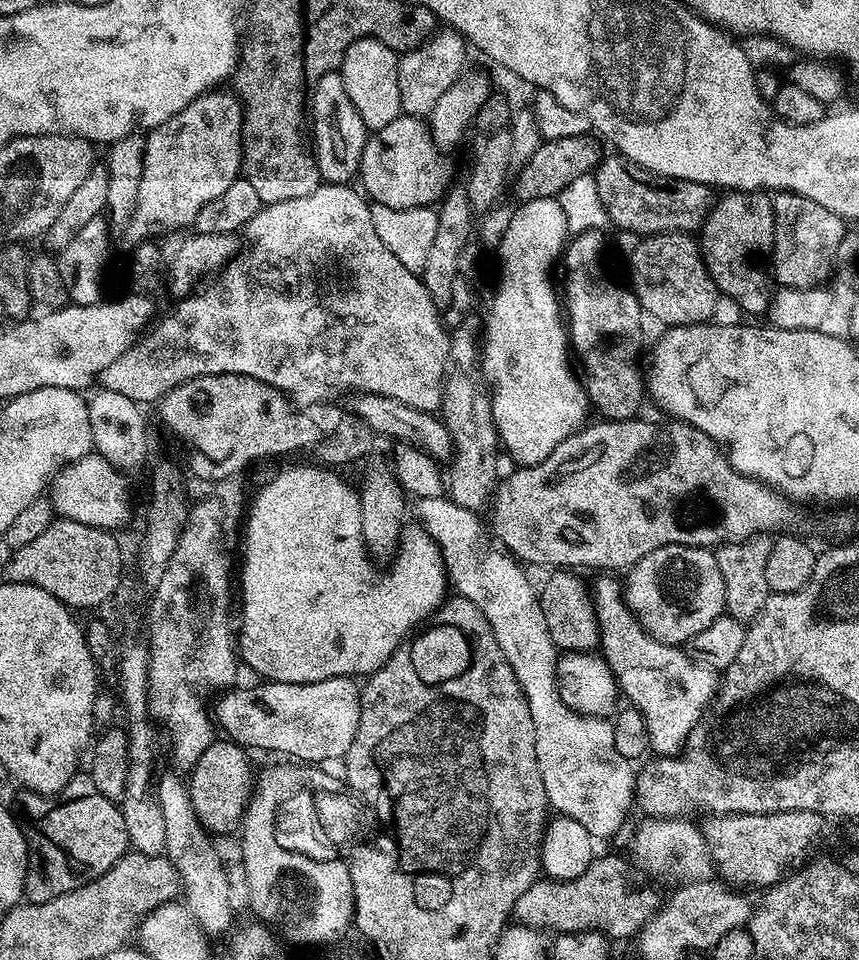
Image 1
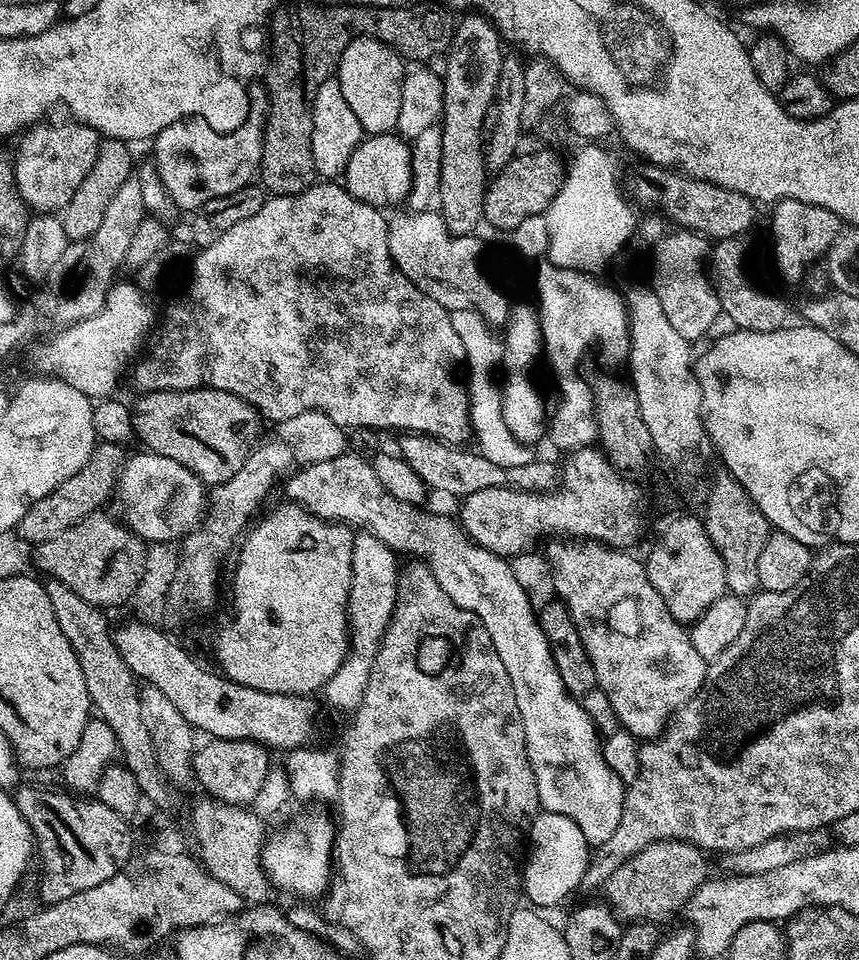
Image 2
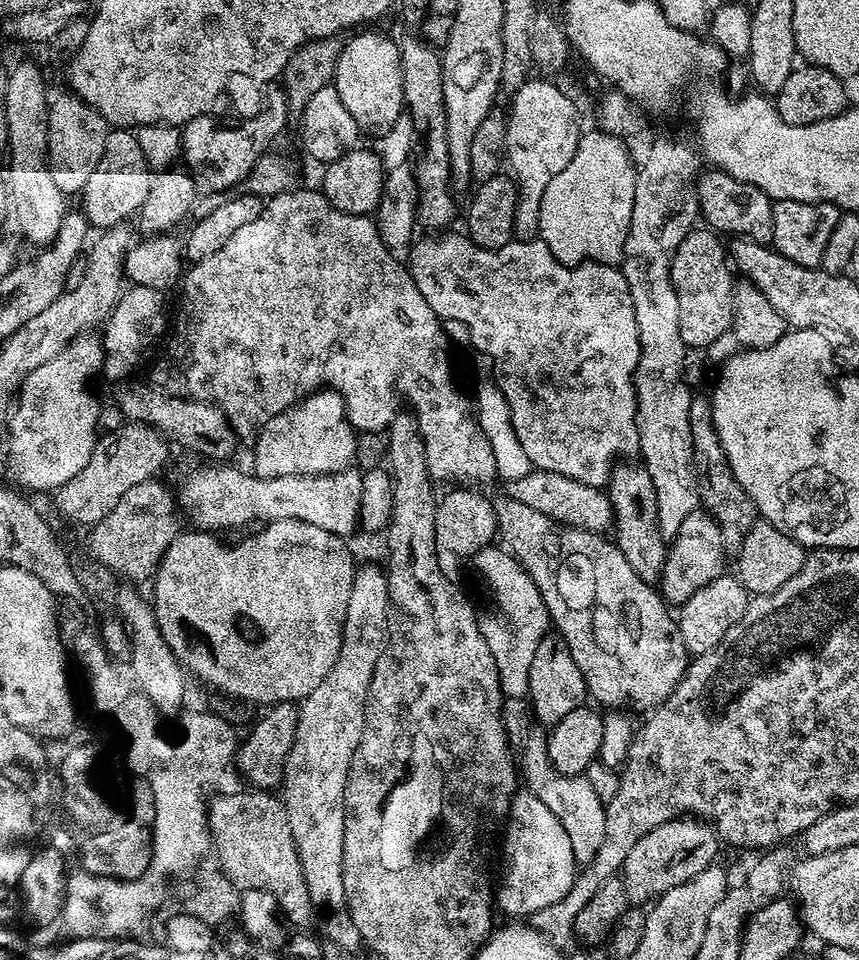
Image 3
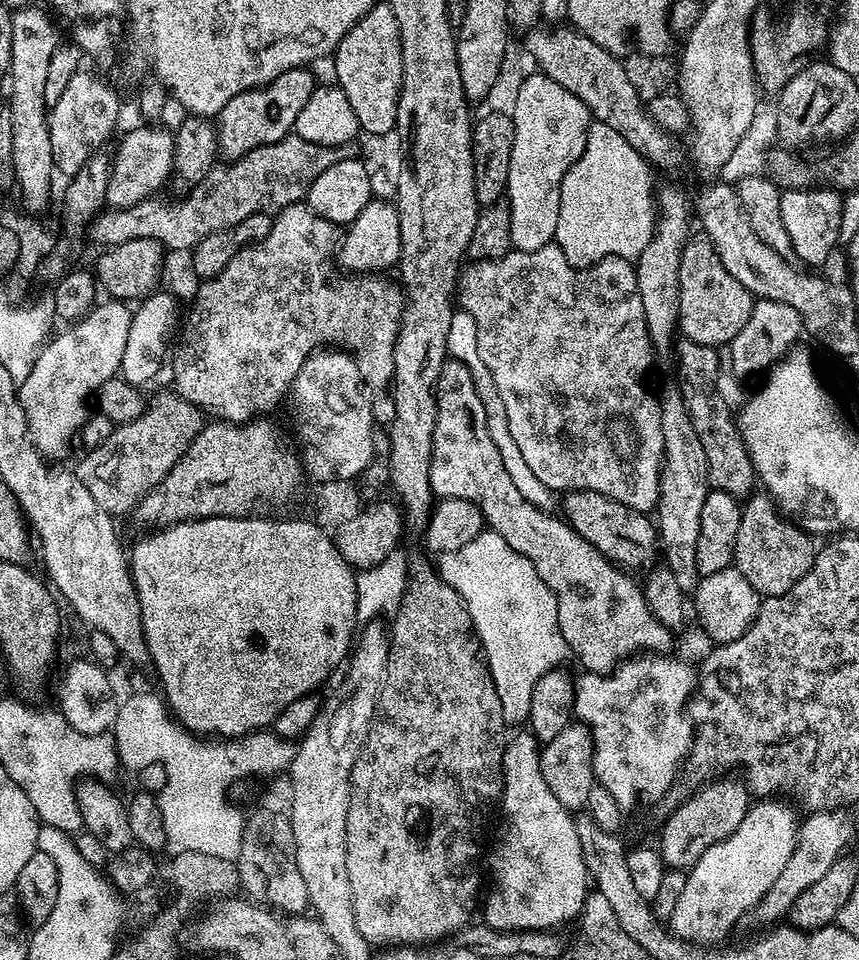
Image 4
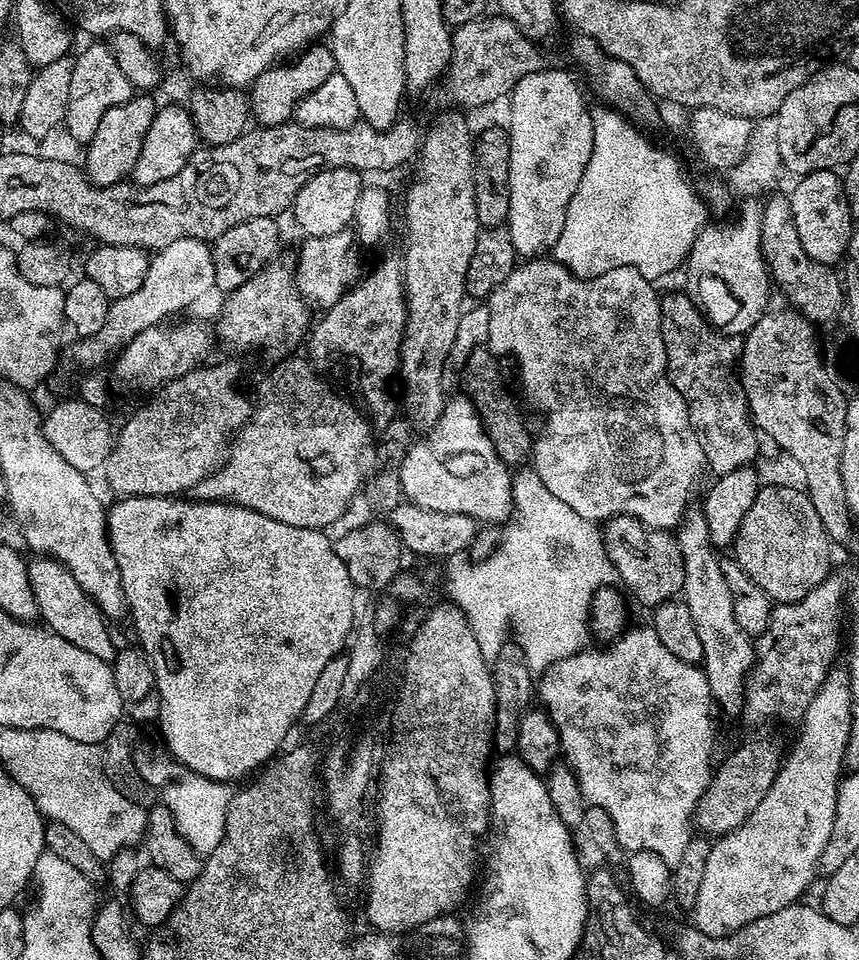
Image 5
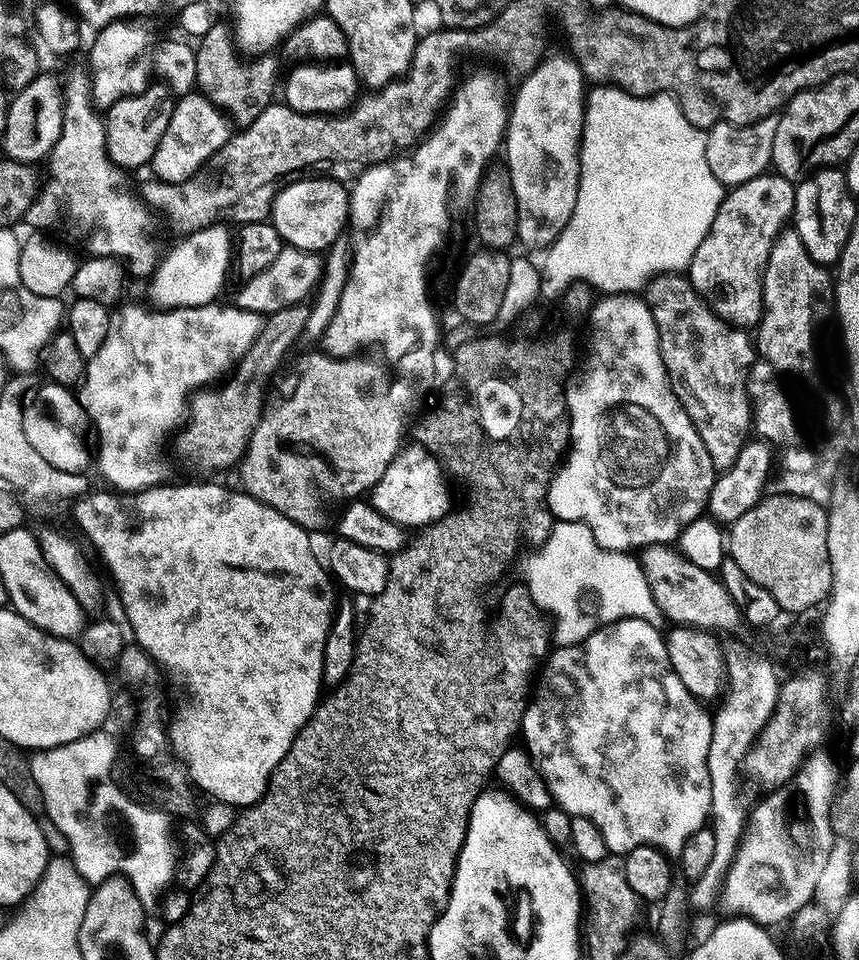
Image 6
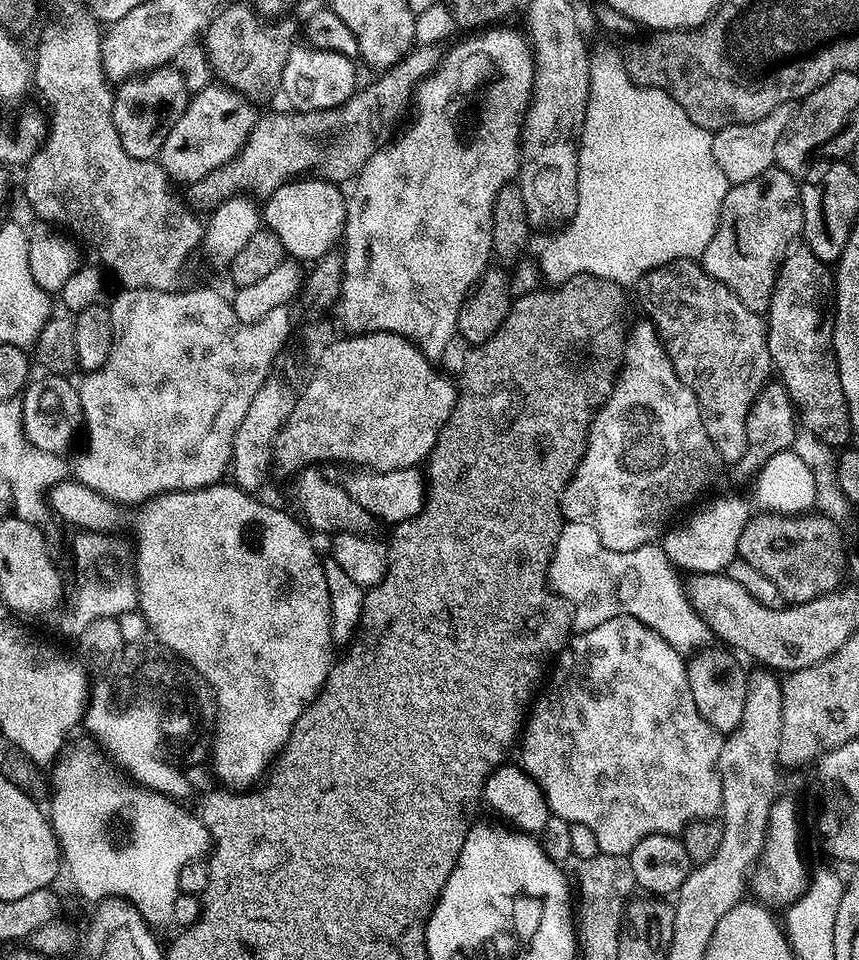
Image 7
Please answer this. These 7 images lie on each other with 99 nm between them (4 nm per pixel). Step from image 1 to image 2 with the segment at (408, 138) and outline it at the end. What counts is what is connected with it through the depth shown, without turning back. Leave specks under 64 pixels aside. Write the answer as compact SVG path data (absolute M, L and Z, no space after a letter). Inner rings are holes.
M396 132L365 135L354 154L350 154L350 162L346 162L342 183L350 194L354 194L354 198L381 210L387 209L387 204L405 201L412 185L412 150L409 141Z

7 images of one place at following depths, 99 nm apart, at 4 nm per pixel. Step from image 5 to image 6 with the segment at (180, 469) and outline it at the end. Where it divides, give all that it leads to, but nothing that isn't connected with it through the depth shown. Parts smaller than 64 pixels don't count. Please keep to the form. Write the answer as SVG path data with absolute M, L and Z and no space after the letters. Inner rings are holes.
M306 302L271 312L265 319L263 330L251 343L246 355L241 357L233 372L215 386L197 389L190 398L189 417L194 429L187 432L188 438L180 452L183 462L196 472L218 472L235 467L244 457L249 438L263 416L266 406L264 386L294 342L305 333L311 305Z

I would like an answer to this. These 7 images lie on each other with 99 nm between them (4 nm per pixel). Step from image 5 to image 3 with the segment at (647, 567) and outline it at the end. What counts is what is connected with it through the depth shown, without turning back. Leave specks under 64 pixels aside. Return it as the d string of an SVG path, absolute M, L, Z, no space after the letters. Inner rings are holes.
M534 470L517 480L508 480L506 486L507 495L511 499L526 502L526 506L538 510L538 514L546 514L560 524L601 534L607 533L613 527L614 515L607 491L586 486L586 482L578 482L574 478L566 478L566 474Z

